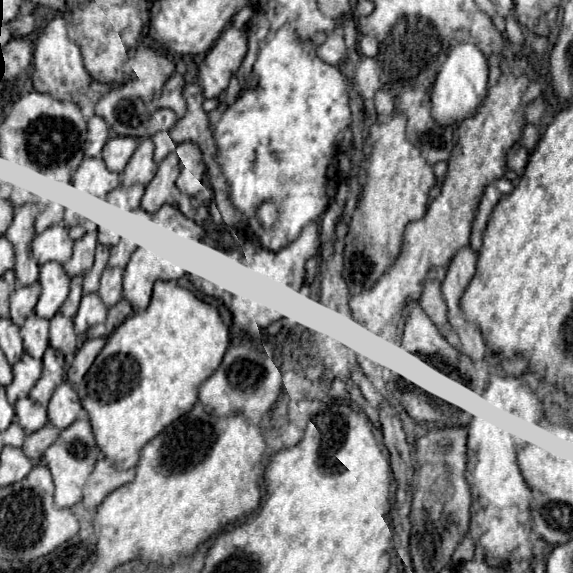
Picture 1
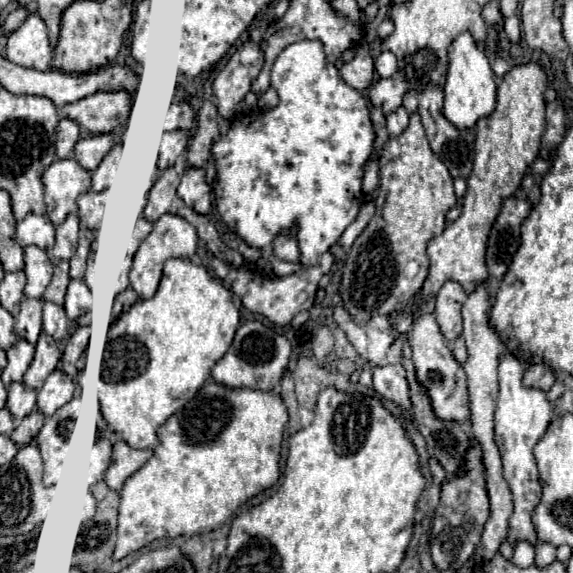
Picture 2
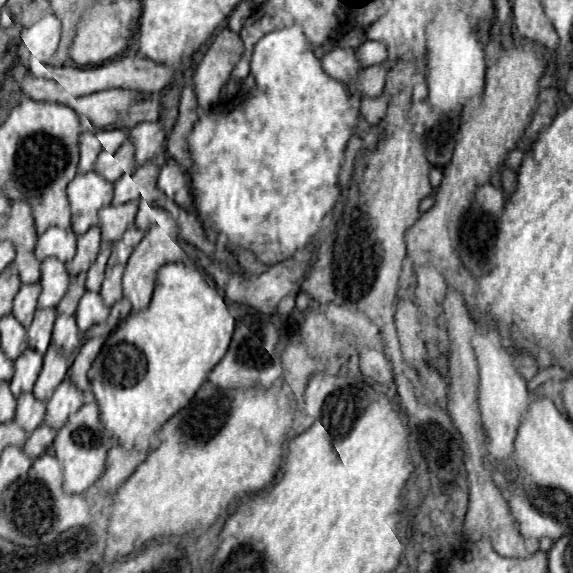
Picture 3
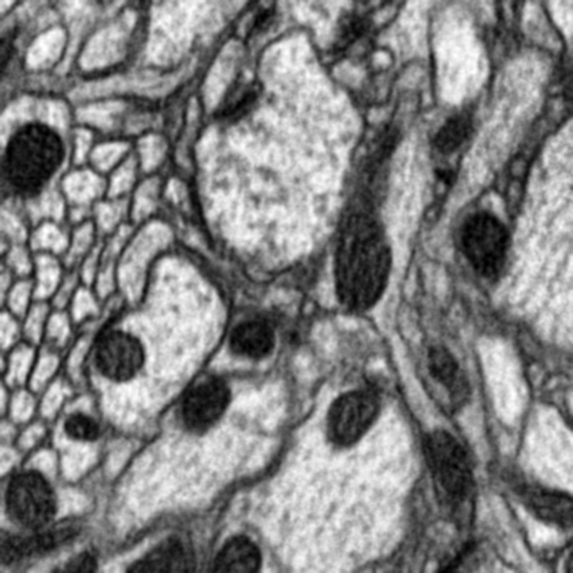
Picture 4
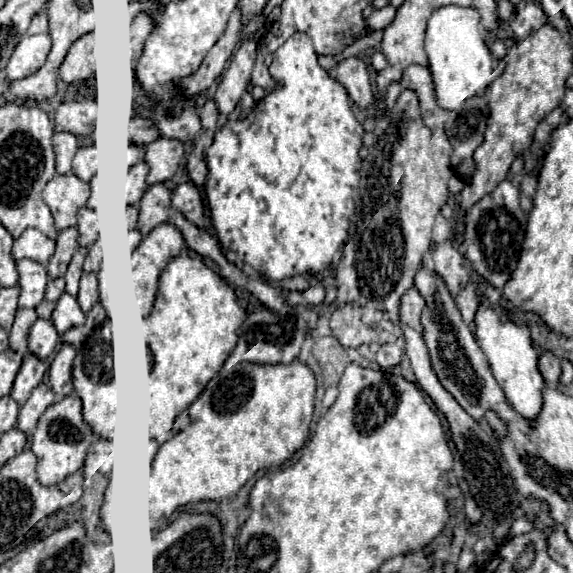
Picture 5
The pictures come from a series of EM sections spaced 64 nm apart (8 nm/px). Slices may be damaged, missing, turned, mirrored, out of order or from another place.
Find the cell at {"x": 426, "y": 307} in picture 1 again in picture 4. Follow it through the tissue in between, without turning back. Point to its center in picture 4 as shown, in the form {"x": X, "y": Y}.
{"x": 437, "y": 281}

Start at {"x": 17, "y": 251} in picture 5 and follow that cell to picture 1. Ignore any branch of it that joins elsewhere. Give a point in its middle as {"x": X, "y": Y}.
{"x": 55, "y": 245}

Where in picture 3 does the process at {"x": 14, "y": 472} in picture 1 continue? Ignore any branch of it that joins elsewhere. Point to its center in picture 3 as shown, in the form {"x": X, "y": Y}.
{"x": 13, "y": 462}

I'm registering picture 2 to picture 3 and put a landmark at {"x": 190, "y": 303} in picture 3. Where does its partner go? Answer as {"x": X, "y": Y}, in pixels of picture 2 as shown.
{"x": 195, "y": 296}

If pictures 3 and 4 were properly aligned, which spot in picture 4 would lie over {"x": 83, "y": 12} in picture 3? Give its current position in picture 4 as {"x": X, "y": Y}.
{"x": 89, "y": 20}

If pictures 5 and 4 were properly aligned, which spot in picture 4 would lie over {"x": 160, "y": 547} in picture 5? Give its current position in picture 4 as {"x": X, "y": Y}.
{"x": 137, "y": 554}

